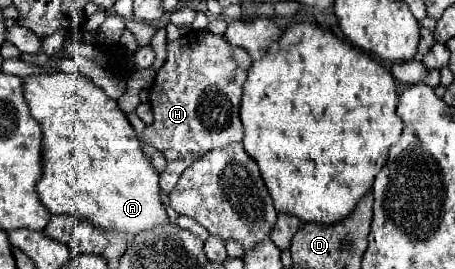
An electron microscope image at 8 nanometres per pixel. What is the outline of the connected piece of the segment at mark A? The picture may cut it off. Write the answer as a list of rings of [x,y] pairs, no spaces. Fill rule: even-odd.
[[[39,73],[23,77],[23,95],[31,117],[39,121],[43,131],[43,175],[35,185],[39,201],[49,213],[67,213],[77,219],[87,219],[95,227],[119,229],[135,237],[143,229],[167,223],[167,213],[159,197],[159,173],[151,167],[141,151],[141,143],[129,125],[125,113],[109,99],[101,87],[81,73]]]

